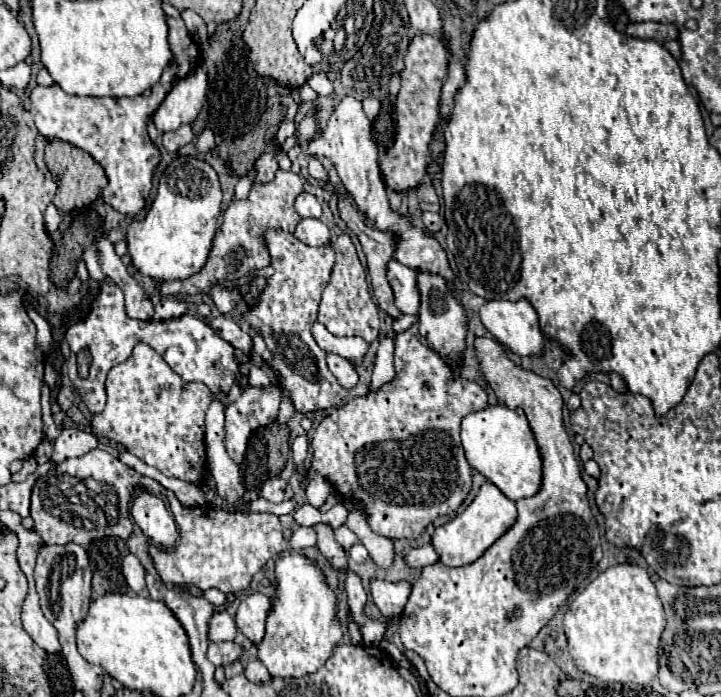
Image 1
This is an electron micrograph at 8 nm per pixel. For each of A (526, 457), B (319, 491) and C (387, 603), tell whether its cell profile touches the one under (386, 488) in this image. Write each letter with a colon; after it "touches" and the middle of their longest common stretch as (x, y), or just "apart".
A: touches (460, 436)
B: touches (322, 477)
C: apart

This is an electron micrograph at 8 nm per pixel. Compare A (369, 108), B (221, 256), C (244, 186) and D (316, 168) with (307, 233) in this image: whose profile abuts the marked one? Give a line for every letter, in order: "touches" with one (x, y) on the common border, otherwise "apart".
A: apart
B: touches (296, 225)
C: apart
D: apart

